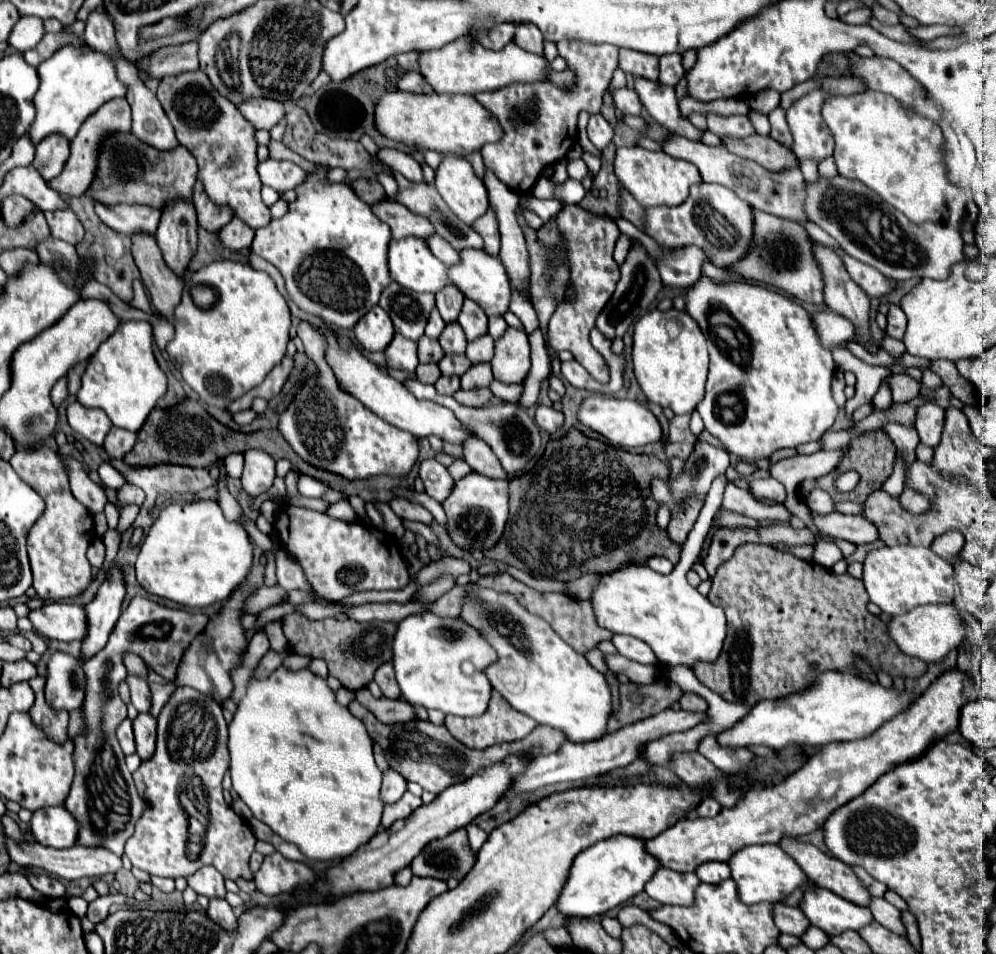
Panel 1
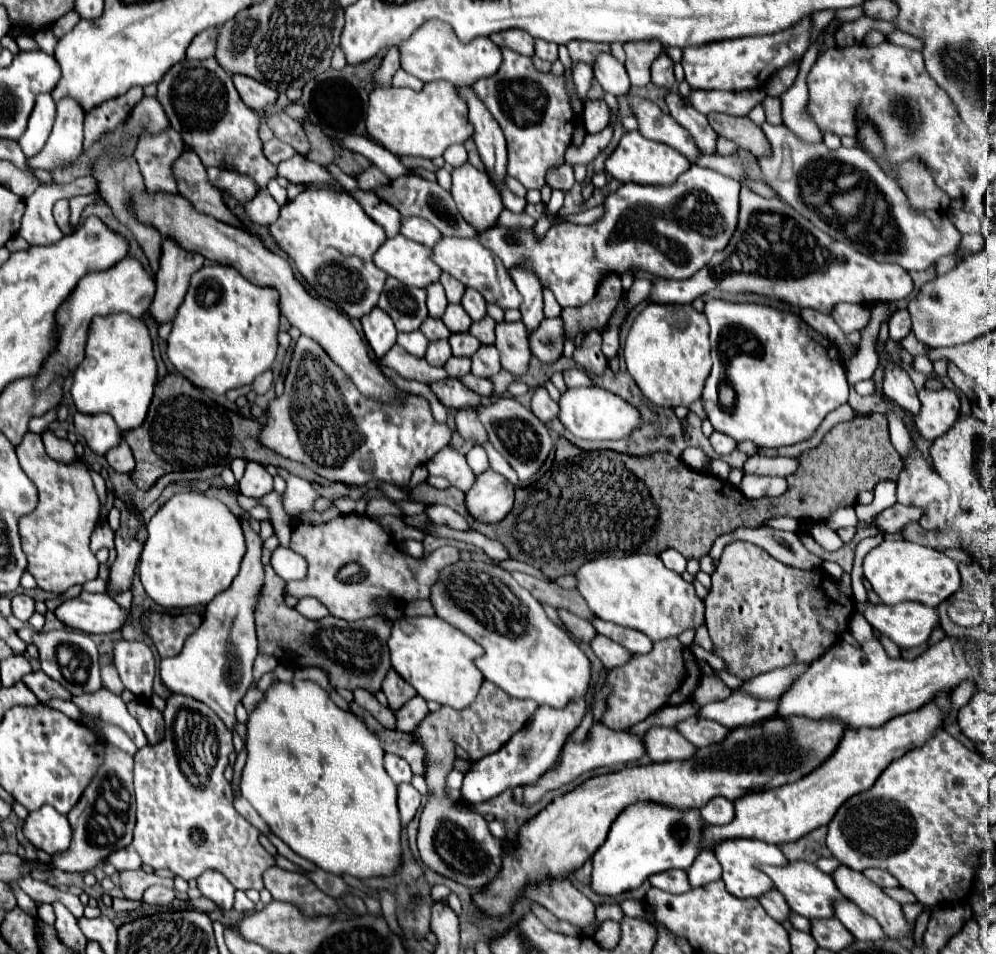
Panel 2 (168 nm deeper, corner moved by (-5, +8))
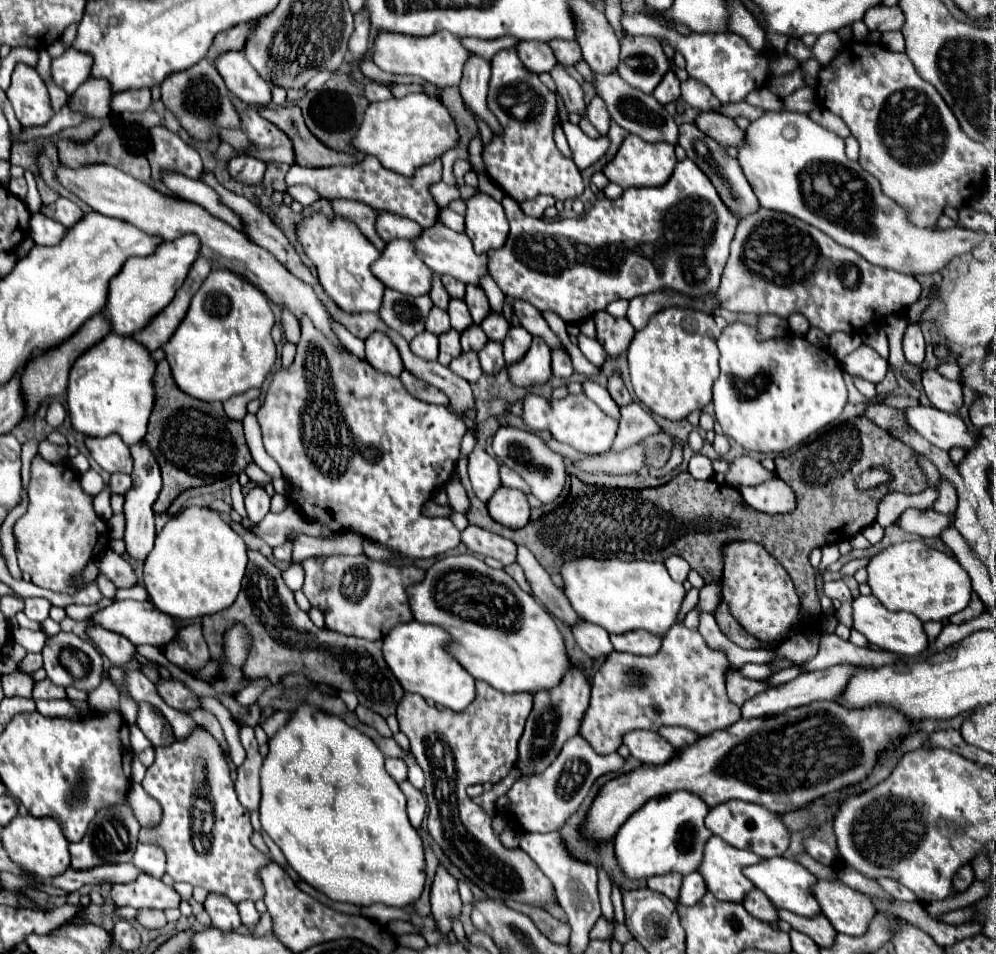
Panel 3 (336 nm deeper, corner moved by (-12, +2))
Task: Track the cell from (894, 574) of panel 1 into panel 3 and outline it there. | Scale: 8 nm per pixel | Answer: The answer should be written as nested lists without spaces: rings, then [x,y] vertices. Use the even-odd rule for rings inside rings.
[[[922,541],[892,545],[874,555],[866,569],[874,597],[890,611],[910,611],[922,621],[942,621],[970,603],[970,575],[956,559]]]

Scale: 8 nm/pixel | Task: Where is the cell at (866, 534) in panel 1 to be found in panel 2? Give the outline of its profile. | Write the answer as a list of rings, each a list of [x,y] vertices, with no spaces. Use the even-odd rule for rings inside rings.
[[[895,503],[877,515],[877,527],[883,529],[885,533],[897,533],[897,531],[903,531],[905,525],[919,521],[923,513],[925,511],[921,507],[909,507],[909,505]]]

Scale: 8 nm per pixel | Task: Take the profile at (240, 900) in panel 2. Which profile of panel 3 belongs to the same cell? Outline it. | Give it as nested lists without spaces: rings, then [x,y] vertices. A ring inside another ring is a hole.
[[[242,901],[242,903],[238,905],[238,909],[240,909],[242,923],[244,923],[244,925],[248,925],[248,927],[260,919],[260,913],[256,911],[256,907],[254,907],[254,903],[252,903],[252,901]]]

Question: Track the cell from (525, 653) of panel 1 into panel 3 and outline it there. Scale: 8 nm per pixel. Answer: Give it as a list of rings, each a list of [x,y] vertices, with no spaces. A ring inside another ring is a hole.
[[[450,555],[436,561],[428,571],[426,579],[408,589],[410,605],[416,621],[440,625],[448,629],[454,639],[450,653],[460,661],[460,665],[480,681],[490,683],[502,693],[538,693],[560,685],[566,669],[572,661],[564,645],[564,637],[556,627],[550,613],[504,571],[492,569],[482,559],[474,555]]]

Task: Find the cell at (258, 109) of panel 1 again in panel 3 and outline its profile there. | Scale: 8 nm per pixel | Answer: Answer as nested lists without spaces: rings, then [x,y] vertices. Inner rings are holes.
[[[230,51],[220,55],[214,61],[214,67],[224,77],[228,89],[246,105],[264,107],[272,101],[270,85],[252,69],[248,61],[244,61],[242,51]]]

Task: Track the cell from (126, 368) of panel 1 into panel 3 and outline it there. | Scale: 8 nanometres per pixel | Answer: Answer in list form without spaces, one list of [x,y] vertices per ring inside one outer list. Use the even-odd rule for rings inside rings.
[[[108,333],[72,365],[68,383],[68,411],[76,431],[92,437],[118,433],[126,445],[142,441],[152,411],[152,373],[156,361],[150,351],[130,335]]]

